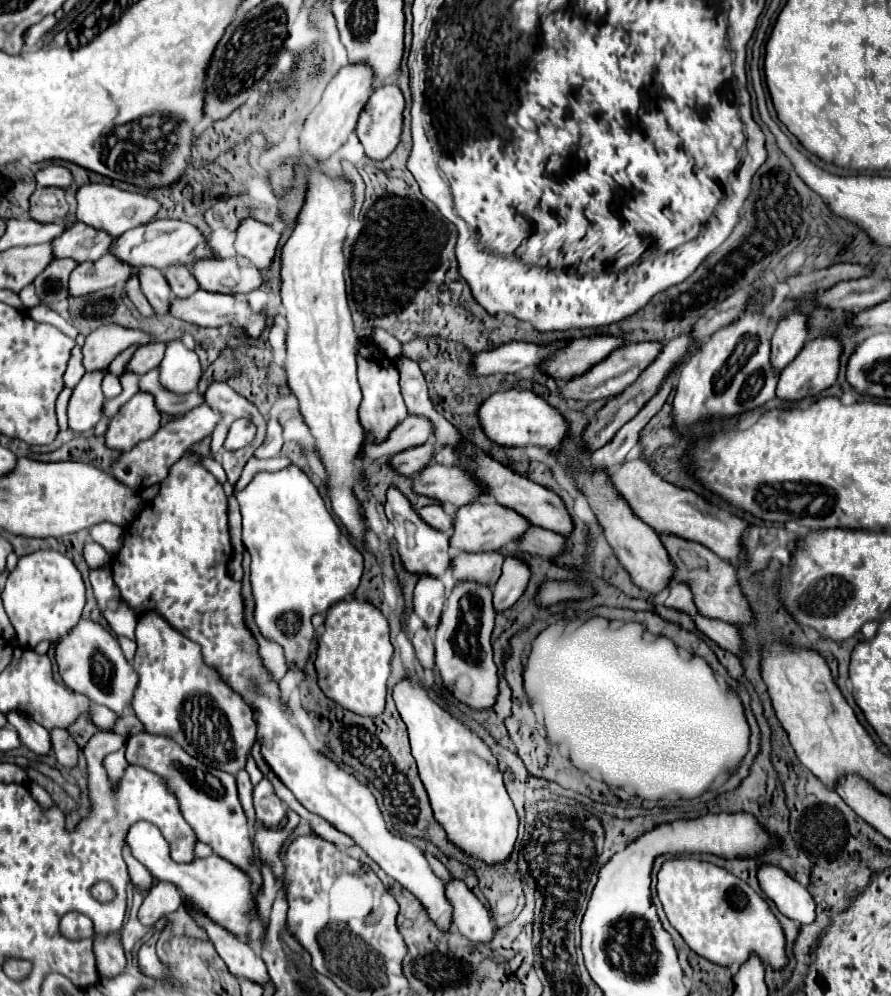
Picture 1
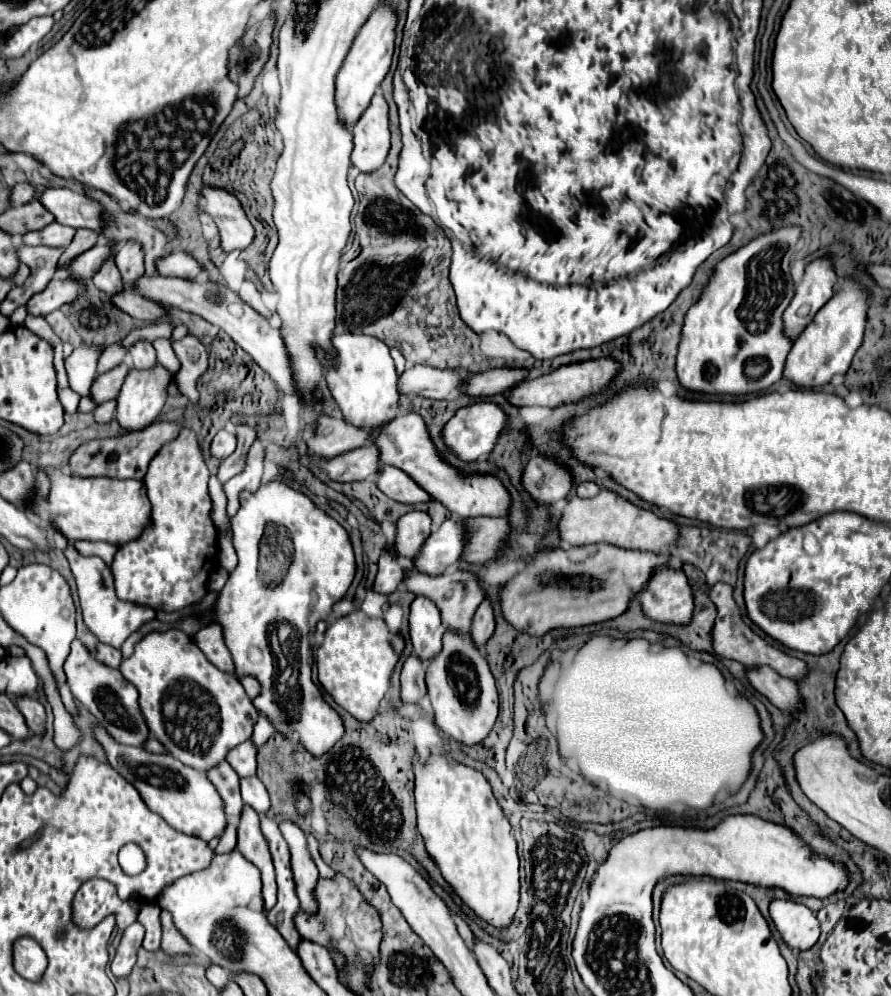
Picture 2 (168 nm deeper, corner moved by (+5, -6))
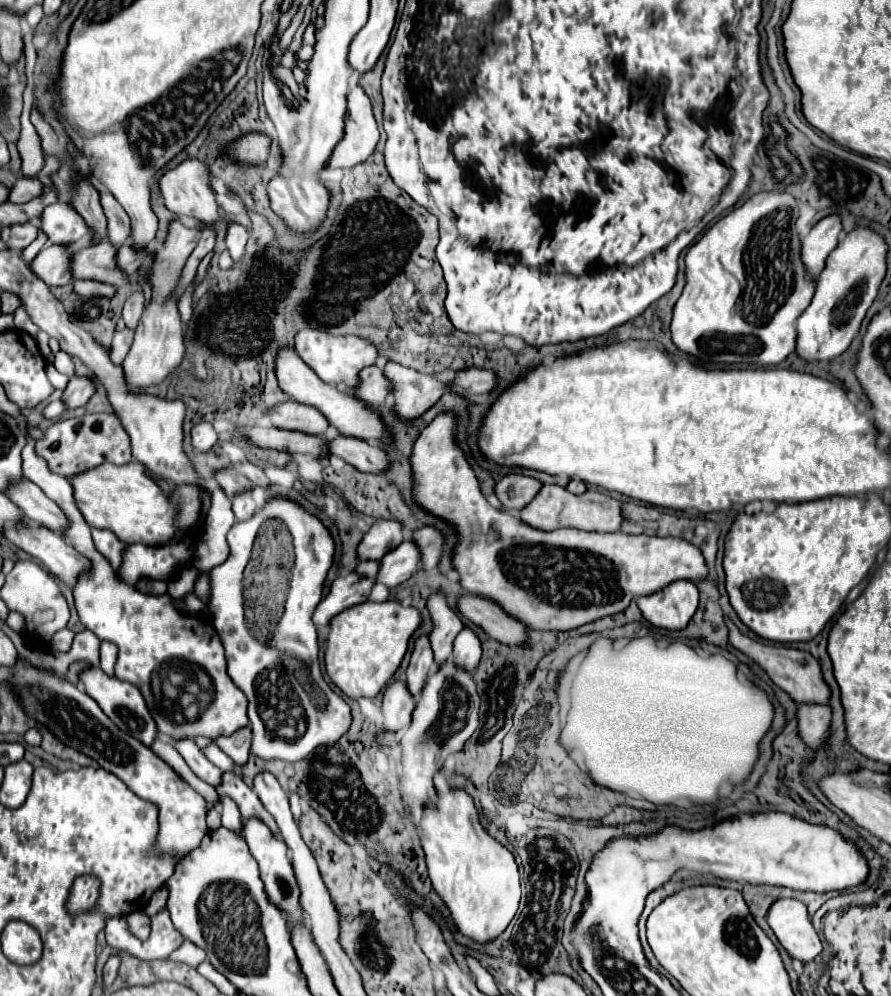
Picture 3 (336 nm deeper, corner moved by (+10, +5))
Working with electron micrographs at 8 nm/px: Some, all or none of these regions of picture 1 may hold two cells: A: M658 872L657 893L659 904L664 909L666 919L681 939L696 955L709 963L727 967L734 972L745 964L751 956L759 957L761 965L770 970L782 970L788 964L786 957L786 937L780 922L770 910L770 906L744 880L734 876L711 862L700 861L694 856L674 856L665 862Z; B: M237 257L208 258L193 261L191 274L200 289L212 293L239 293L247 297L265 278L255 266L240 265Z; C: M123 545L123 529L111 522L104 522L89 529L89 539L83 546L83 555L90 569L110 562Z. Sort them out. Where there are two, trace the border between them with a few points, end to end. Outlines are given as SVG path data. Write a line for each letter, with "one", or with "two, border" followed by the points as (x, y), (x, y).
A: one
B: one
C: two, border (89, 539), (95, 541), (111, 558)

